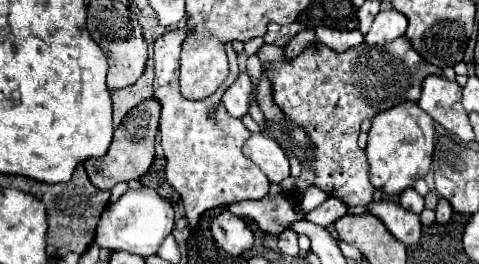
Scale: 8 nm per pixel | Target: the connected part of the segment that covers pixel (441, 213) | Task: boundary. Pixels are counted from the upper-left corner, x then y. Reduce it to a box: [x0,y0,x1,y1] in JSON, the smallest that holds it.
[436,198,452,224]

